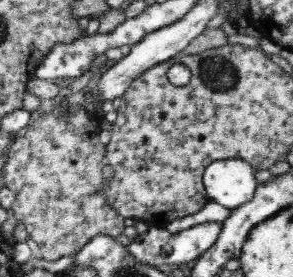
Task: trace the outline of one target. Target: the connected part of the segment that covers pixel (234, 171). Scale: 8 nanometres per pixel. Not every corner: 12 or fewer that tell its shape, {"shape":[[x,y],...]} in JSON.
{"shape":[[239,157],[206,166],[207,196],[229,210],[253,198],[256,170]]}

